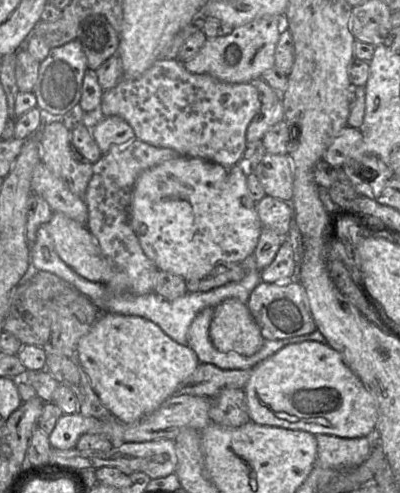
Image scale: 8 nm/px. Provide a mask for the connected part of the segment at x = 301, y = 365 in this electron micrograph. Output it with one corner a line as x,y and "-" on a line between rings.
317,341
290,344
252,369
244,386
248,414
256,424
343,438
373,436
377,404
338,351

